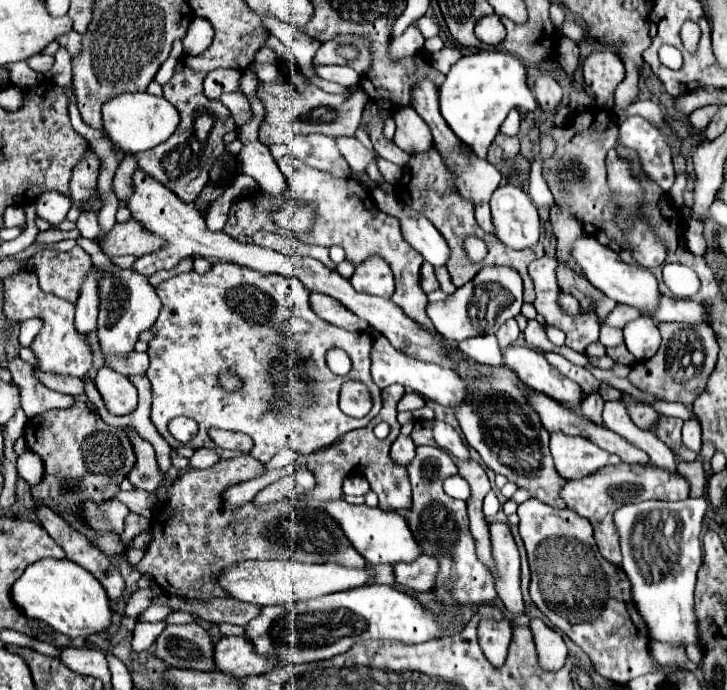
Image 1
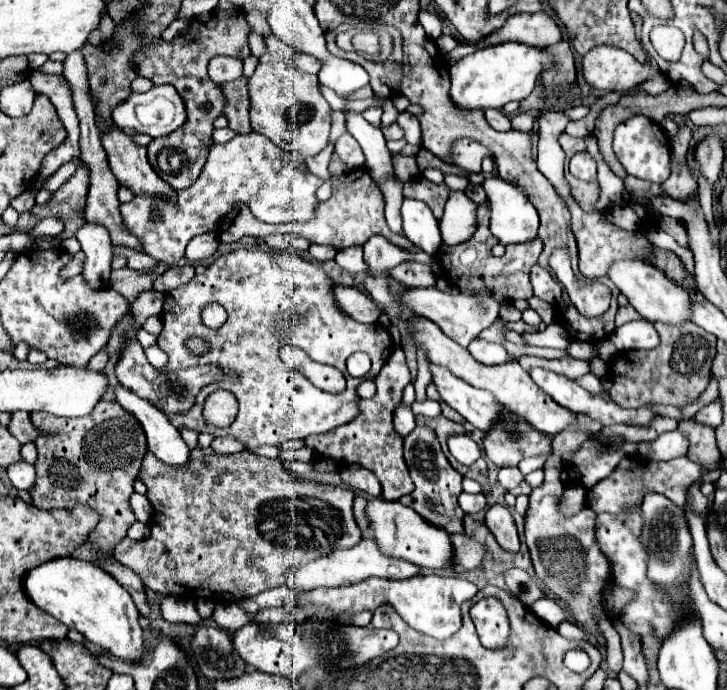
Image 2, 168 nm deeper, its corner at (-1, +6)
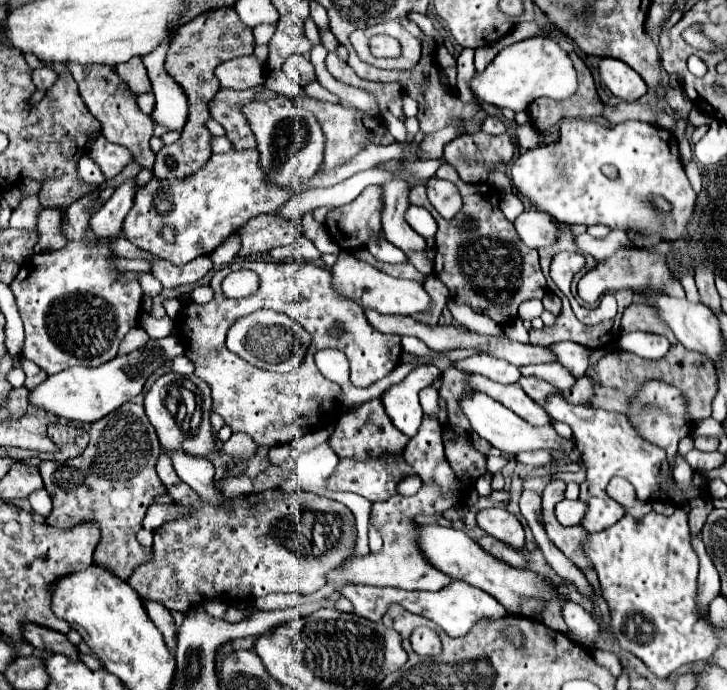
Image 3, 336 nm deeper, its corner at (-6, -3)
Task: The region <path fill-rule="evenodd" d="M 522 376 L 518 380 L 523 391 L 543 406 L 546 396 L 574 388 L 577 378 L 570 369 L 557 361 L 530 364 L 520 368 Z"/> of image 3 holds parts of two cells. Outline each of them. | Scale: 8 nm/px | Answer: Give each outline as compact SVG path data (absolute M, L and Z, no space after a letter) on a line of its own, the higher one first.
M558 360L522 366L520 371L522 376L535 376L543 379L556 388L557 392L574 388L577 381L577 378L574 378L574 374L571 373L570 369L559 363Z
M521 376L518 383L527 396L530 396L530 398L534 399L541 406L543 406L546 396L557 392L556 388L550 385L550 383L535 376Z

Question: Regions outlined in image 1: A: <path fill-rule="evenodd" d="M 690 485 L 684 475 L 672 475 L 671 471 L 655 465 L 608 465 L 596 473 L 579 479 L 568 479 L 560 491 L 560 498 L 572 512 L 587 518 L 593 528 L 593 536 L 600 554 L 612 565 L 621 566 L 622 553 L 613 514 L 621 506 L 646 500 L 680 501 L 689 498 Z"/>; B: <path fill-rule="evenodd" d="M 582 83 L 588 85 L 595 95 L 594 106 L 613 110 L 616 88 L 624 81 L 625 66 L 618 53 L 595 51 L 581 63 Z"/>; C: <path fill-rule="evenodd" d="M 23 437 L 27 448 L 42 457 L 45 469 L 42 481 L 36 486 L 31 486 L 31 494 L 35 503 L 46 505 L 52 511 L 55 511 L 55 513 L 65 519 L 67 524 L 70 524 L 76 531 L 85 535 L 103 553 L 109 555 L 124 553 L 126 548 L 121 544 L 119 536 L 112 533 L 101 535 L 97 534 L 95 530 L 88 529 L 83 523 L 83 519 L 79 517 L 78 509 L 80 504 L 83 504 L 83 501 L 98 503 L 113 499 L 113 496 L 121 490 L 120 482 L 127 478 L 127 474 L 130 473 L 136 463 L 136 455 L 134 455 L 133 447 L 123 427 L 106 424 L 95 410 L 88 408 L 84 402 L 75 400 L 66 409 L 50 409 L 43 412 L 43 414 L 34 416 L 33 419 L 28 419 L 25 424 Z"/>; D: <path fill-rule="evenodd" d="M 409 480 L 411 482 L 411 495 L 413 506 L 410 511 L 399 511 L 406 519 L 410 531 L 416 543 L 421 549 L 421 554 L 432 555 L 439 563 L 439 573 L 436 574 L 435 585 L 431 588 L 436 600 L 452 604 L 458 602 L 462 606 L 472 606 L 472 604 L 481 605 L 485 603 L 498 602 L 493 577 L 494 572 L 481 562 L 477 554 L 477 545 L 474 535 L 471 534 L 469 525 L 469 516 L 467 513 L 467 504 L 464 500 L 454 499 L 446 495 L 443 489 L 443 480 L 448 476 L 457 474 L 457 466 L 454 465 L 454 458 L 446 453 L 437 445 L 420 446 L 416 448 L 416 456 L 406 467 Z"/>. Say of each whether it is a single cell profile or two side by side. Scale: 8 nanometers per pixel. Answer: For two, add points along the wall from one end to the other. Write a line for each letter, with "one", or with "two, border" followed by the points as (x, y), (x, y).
A: one
B: one
C: one
D: one

